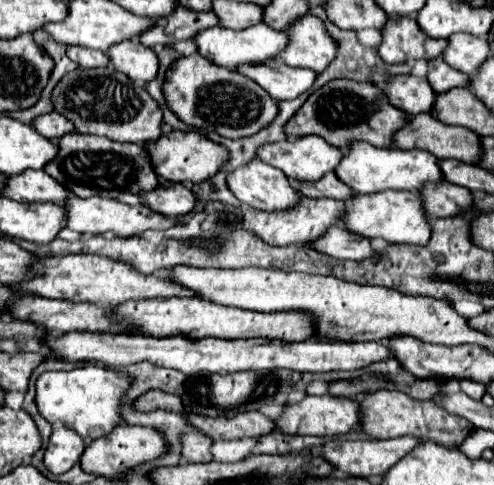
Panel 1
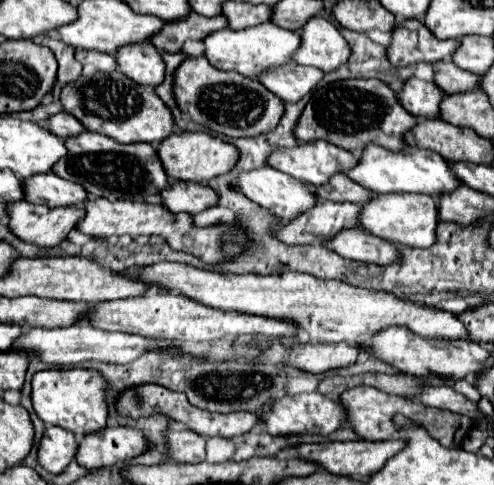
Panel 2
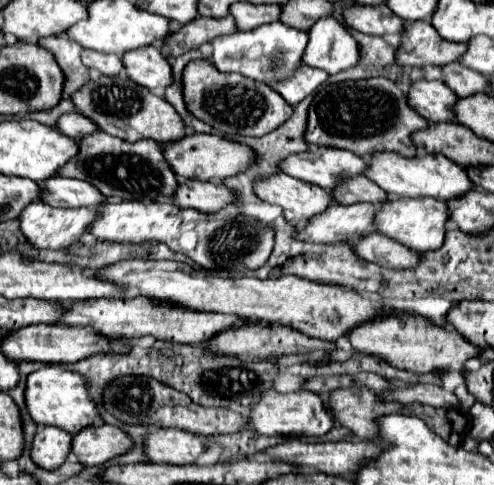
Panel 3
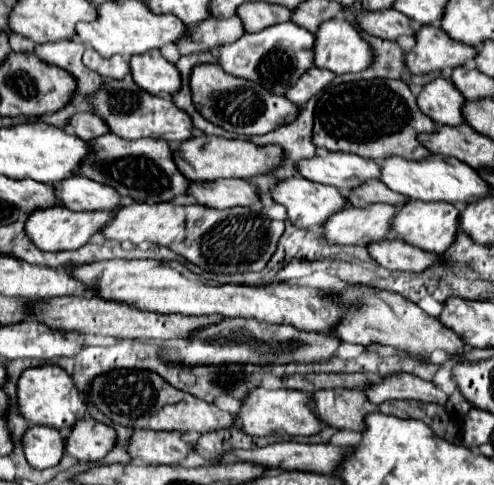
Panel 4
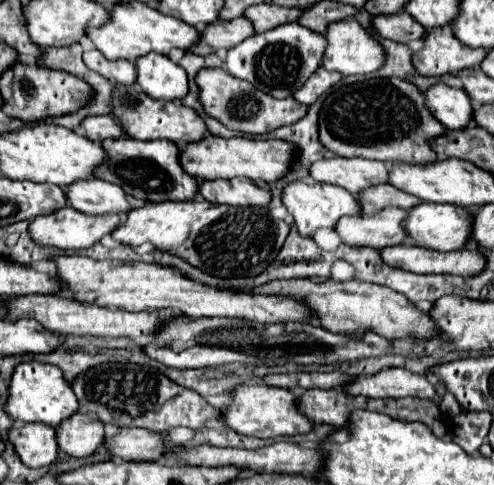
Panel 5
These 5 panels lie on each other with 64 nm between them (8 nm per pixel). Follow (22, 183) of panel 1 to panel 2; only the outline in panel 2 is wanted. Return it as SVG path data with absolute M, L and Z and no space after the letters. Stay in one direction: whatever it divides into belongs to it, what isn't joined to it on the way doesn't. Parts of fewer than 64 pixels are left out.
M48 172L24 180L24 198L34 204L44 206L82 206L88 200L88 192L80 184L62 180L60 176Z

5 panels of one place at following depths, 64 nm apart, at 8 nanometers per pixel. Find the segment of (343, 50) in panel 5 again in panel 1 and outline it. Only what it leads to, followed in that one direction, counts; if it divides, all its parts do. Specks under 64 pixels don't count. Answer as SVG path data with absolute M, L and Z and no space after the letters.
M312 14L302 16L286 32L290 44L278 54L278 58L286 64L324 72L324 68L328 68L328 64L336 58L338 44L320 18Z

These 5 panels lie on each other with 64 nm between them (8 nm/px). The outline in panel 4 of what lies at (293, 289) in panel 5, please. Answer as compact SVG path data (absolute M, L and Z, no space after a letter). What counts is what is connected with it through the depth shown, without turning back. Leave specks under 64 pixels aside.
M354 284L354 286L348 286L346 290L342 290L340 296L344 296L344 300L348 300L348 304L360 304L360 308L356 308L356 312L348 312L348 316L344 316L344 320L340 320L340 324L336 324L334 336L338 336L344 342L362 344L362 346L378 342L378 344L402 348L408 354L420 356L424 360L436 348L446 350L448 356L458 356L464 352L464 344L460 342L460 338L454 332L450 332L446 326L442 326L438 318L428 316L422 308L418 308L418 304L410 302L408 298L404 298L396 292Z

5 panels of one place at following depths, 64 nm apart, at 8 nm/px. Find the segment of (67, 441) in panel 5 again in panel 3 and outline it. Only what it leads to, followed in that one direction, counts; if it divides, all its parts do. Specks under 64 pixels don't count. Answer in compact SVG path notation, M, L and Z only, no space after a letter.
M102 424L80 430L72 438L72 452L84 466L100 466L114 456L124 454L132 446L128 434L118 426Z

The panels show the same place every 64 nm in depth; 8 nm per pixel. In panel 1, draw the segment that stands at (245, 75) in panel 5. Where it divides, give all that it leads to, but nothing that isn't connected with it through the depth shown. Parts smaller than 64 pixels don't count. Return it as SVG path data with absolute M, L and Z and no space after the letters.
M256 24L256 26L250 26L246 30L230 30L230 28L208 28L208 30L202 30L196 38L196 44L198 44L198 52L218 64L218 66L224 66L228 70L236 70L240 64L262 64L266 60L272 60L278 56L278 52L282 52L286 46L288 46L288 34L286 32L278 32L278 30L272 30L272 28L266 28L266 24Z

